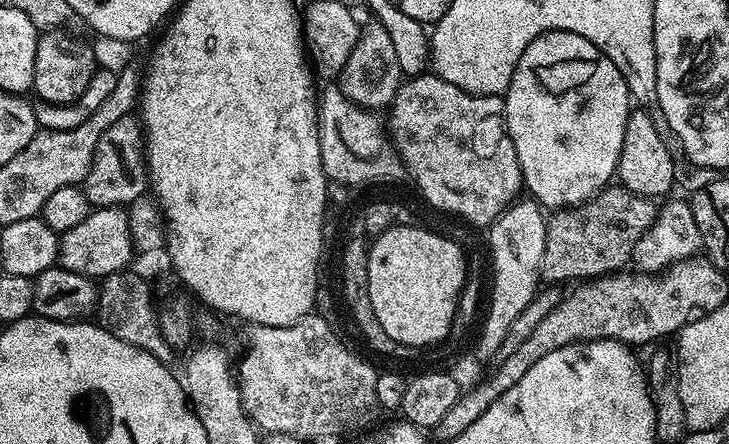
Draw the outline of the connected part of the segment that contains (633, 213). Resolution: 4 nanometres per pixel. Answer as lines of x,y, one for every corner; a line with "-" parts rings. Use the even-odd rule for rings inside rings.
609,186
600,191
593,200
579,204
576,208
553,211
546,230
546,250
542,254
541,277
548,282
587,282
597,276
621,271
631,261
634,246
638,246
638,238
642,238
642,234
646,234
646,230
655,222
657,211
657,205
649,197
634,194
623,186

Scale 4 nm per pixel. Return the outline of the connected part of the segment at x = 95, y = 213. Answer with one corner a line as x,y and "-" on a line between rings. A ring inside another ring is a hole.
123,207
92,208
84,221
73,226
71,230
59,233
59,237
59,267
74,270
74,274
103,278
125,271
131,265
128,263
131,262
132,256
134,257
128,214

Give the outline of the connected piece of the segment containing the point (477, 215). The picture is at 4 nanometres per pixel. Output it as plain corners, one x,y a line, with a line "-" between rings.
435,74
416,75
405,79
398,91
396,91
396,97
394,97
386,112
386,128
390,133
392,147
395,148
407,175
409,177
412,175
412,180
416,183
417,190
424,195
425,202
430,207
437,208
440,212
453,212
454,215
461,216
462,219
469,220
472,224
490,226
521,195
520,167
518,166
518,158
514,154
514,142
510,138
508,127
504,125
504,101
499,96
475,96
450,82
446,82
441,76

